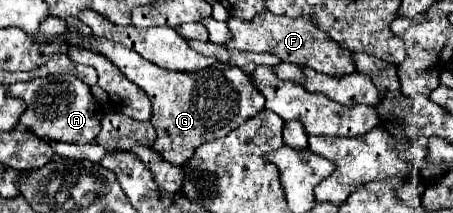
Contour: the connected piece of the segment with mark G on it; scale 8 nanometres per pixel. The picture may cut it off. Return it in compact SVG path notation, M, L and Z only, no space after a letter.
M70 30L64 34L66 44L80 44L84 48L96 50L110 58L120 72L134 84L138 84L152 102L152 118L150 122L156 128L156 142L154 148L162 154L164 160L168 160L174 166L182 166L194 156L194 150L210 140L222 138L228 132L236 130L240 124L244 124L248 118L256 116L264 108L262 94L252 86L250 76L246 76L236 66L224 66L224 68L204 68L196 72L174 72L160 68L152 62L146 62L136 54L134 50L104 40L104 38L82 38L78 32Z

